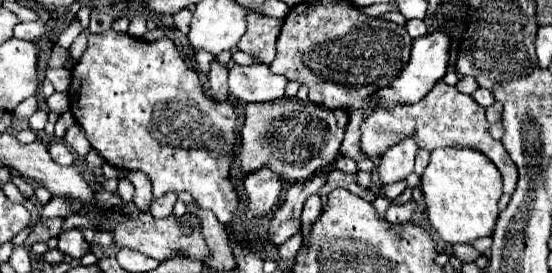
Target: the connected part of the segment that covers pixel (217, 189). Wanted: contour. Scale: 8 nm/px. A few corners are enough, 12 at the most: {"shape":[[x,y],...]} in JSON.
{"shape":[[86,29],[70,111],[154,197],[234,221],[234,107],[168,37]]}

